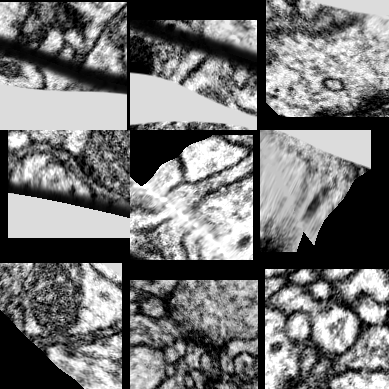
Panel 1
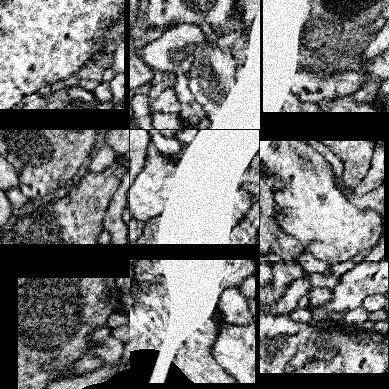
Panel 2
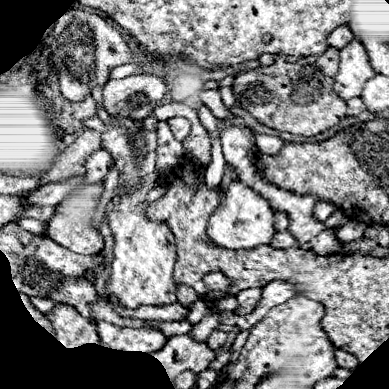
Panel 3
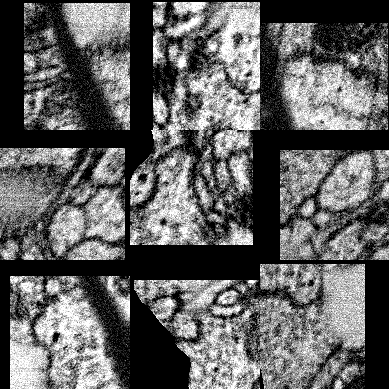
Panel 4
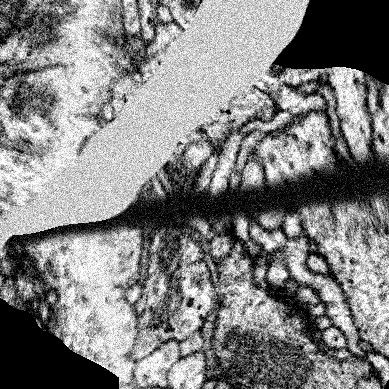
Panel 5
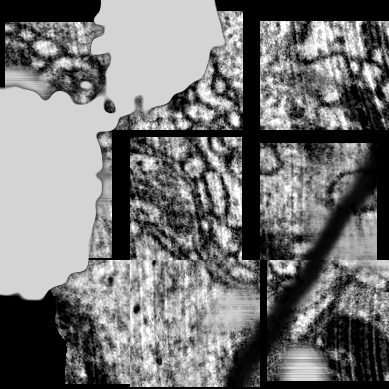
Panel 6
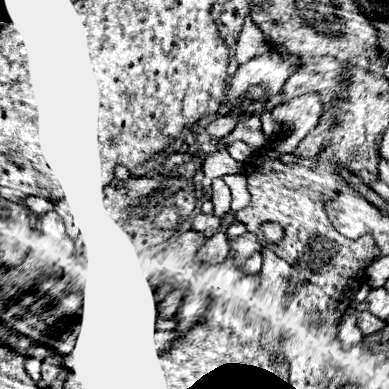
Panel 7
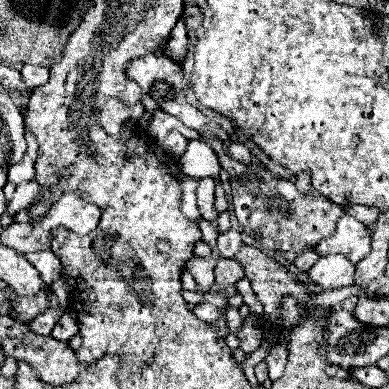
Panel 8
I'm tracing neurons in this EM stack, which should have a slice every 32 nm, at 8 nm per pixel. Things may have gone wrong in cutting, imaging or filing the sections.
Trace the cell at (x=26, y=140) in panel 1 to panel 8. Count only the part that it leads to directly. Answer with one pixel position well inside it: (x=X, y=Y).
(x=229, y=244)

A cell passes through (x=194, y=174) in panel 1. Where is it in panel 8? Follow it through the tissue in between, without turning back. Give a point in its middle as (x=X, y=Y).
(x=23, y=278)

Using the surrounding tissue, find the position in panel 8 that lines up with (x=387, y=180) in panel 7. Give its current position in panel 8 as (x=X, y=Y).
(x=27, y=178)

